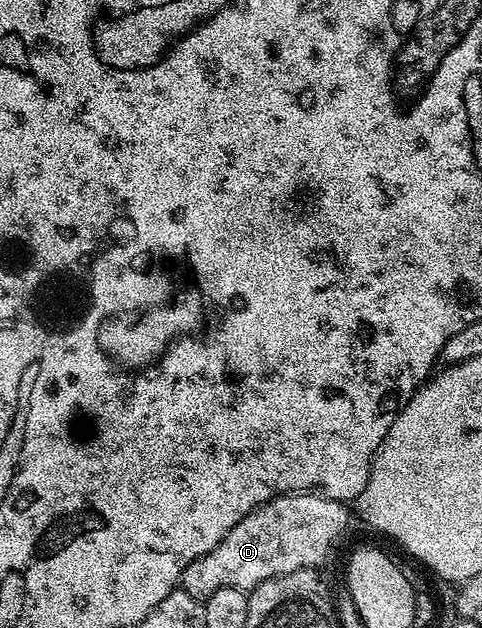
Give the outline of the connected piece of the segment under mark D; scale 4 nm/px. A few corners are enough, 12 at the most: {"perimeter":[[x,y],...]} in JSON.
{"perimeter":[[280,494],[185,566],[182,591],[318,569],[347,524],[322,494]]}

